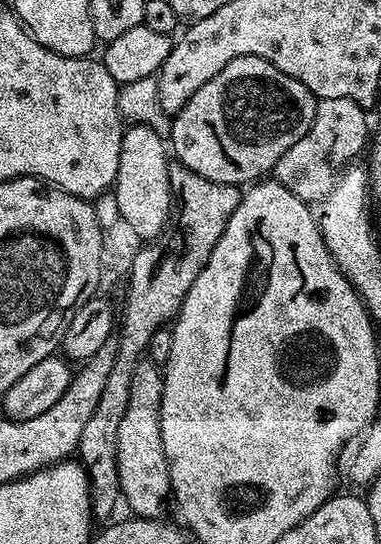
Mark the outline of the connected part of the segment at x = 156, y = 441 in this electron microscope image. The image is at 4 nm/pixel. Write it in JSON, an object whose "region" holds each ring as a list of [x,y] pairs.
{"region":[[[137,369],[130,385],[130,401],[118,424],[118,477],[123,502],[133,516],[160,519],[164,502],[172,495],[170,469],[160,432],[160,398],[164,392],[164,376],[159,370]]]}

